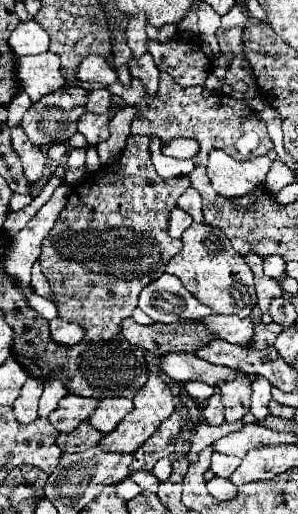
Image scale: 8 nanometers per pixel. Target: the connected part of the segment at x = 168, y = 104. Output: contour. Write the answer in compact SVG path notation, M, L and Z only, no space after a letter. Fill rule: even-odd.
M160 72L160 86L156 96L150 96L146 88L142 88L142 82L138 78L132 80L130 88L124 88L118 82L112 86L102 86L96 82L80 81L76 86L87 91L106 88L112 94L120 96L126 104L132 104L138 110L138 116L130 124L132 134L158 136L162 142L168 142L172 138L194 138L200 144L200 150L194 156L196 164L206 164L208 154L212 150L224 150L236 160L248 160L248 158L266 154L268 150L274 148L272 140L268 138L266 126L256 118L256 112L244 100L234 100L226 94L210 94L208 98L204 98L202 86L180 88L172 80L172 76L166 72Z

